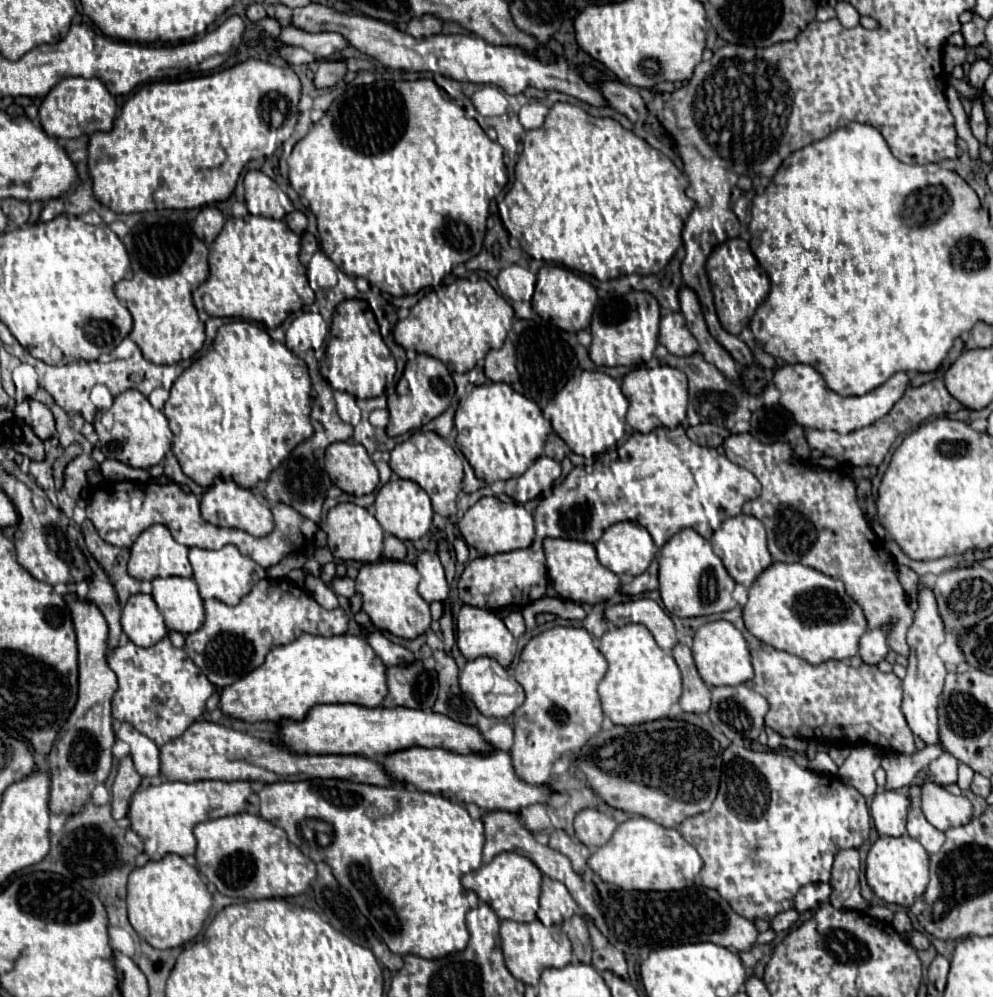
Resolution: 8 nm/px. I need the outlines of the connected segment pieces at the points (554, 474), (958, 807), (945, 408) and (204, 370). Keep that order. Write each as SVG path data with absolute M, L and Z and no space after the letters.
M541 456L523 476L507 480L505 492L516 502L523 504L527 500L533 500L537 496L543 496L548 491L551 491L553 482L559 476L561 476L559 462L555 462L553 458Z
M923 782L923 812L935 828L945 832L971 820L971 802L965 796L953 796L943 786Z
M933 378L931 382L919 386L919 388L913 388L909 386L905 396L891 408L891 412L883 418L879 418L877 422L873 422L871 426L865 426L865 428L859 428L859 430L853 430L849 434L839 434L839 432L823 432L823 430L815 430L815 428L807 428L805 434L807 434L807 442L813 450L819 450L823 452L825 456L831 456L835 458L837 462L847 462L851 466L879 466L885 458L885 454L889 452L891 444L897 440L897 436L905 434L907 430L919 426L921 422L929 420L933 414L935 416L945 416L945 414L953 414L957 410L961 410L963 404L959 400L955 400L941 378Z
M229 322L229 324L223 324L219 330L217 330L217 336L213 342L212 350L207 352L204 356L195 360L175 382L173 382L173 388L171 388L171 396L169 400L165 402L165 416L169 420L169 426L171 426L171 432L173 432L173 444L171 450L179 464L181 464L181 470L193 478L199 486L207 488L213 484L215 478L231 478L235 484L243 486L243 488L253 488L257 482L261 480L267 480L267 472L271 474L283 458L287 458L287 452L291 452L299 442L303 442L305 438L309 438L313 434L313 426L309 422L309 412L311 412L311 380L308 373L307 366L303 360L297 357L291 350L287 350L285 344L281 342L275 342L265 330L249 324L249 322Z

